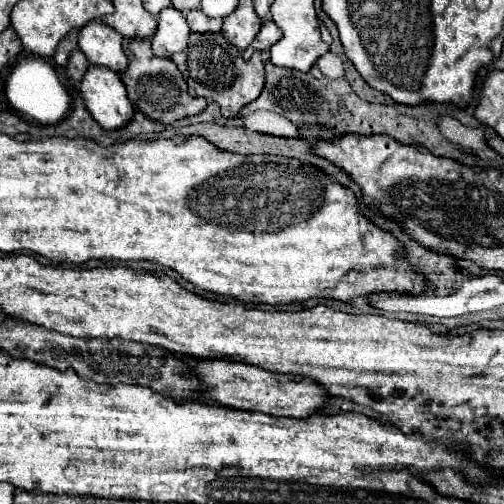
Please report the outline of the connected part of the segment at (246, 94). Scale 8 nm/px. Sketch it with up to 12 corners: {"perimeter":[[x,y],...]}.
{"perimeter":[[191,34],[171,60],[191,96],[225,118],[257,100],[259,52],[243,60],[221,34]]}

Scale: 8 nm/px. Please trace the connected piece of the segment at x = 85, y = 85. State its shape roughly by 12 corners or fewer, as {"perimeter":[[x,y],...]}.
{"perimeter":[[89,66],[81,98],[103,130],[135,114],[117,72]]}

